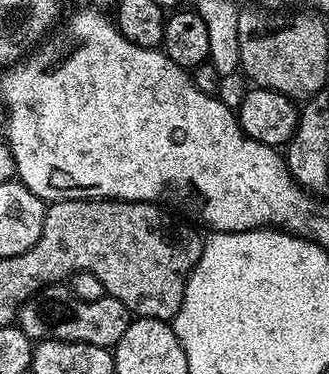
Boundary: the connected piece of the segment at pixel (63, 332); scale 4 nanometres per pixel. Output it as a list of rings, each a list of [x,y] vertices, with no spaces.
[[[59,282],[41,288],[35,296],[28,297],[18,309],[16,324],[35,342],[63,340],[113,349],[120,338],[124,338],[124,330],[128,330],[131,319],[132,314],[126,309],[124,302],[107,295],[96,298],[96,302],[76,300],[71,296],[69,287]]]

